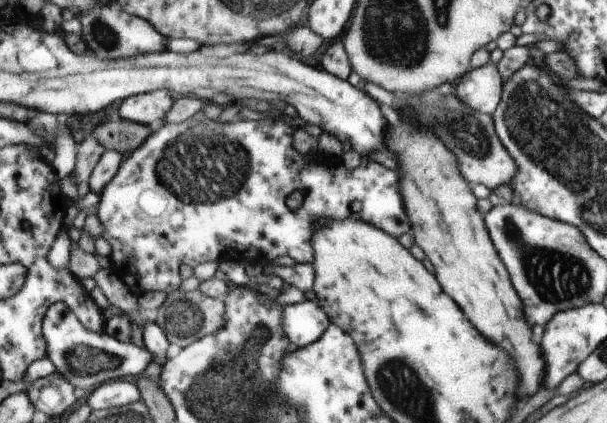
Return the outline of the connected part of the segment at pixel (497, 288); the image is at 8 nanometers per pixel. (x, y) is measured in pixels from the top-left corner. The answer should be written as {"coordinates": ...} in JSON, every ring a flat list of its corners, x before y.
{"coordinates":[[406,118,398,126,394,126,394,136,390,136,390,144,386,144,390,152,396,154,398,166,402,176,406,176,406,184,402,184,402,192,406,192,406,204,410,204,410,220,414,220,412,238,420,246,420,250,426,254,434,268,434,276,442,280,442,288,462,304,462,312,470,316,470,324,490,340,490,344,502,348,510,360,514,360,514,368,518,372,518,398,530,398,538,388,542,387,546,376,546,361,543,359,541,348,532,342,532,332,528,320,522,316,522,304,516,296,516,292,510,286,508,274,502,266,502,262,496,256,496,250,492,242,488,240,483,217,474,208,474,196,468,190,468,184,460,178,454,156,442,146,440,140,436,140,430,132,418,130,410,120]]}

